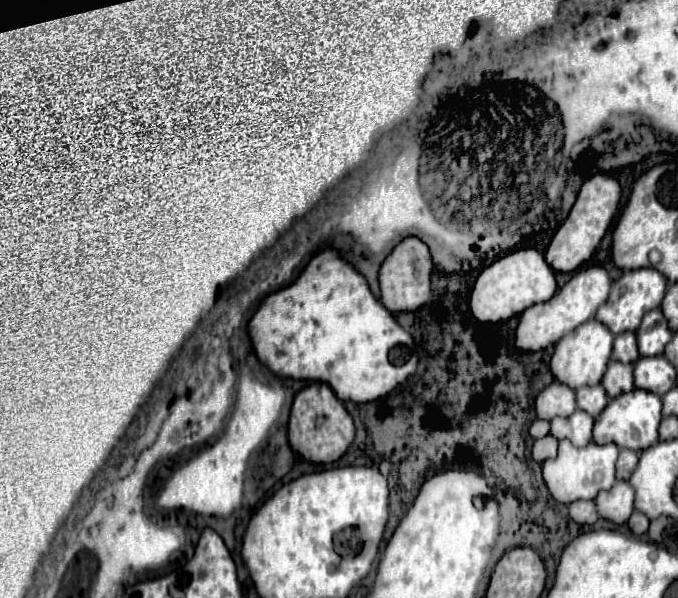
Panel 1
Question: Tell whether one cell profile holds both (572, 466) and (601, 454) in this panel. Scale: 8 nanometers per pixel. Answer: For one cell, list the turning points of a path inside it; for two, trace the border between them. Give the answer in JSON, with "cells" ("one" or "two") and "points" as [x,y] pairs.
{"cells":"one","points":[[589,462]]}

